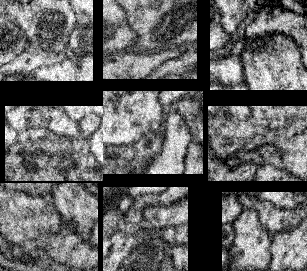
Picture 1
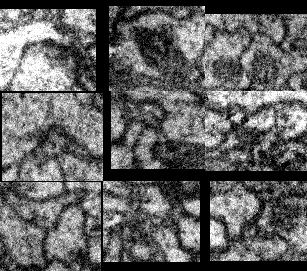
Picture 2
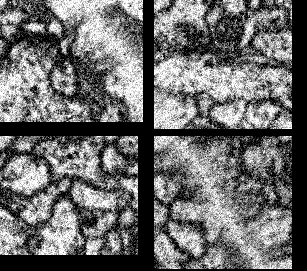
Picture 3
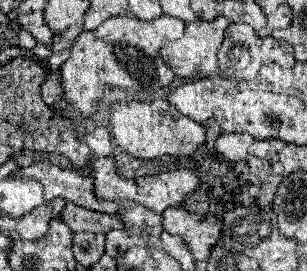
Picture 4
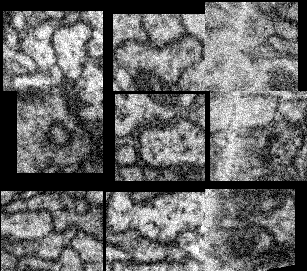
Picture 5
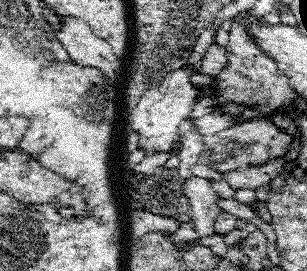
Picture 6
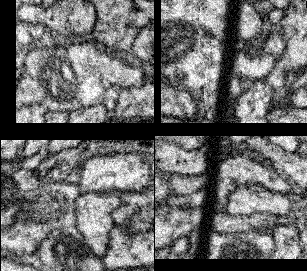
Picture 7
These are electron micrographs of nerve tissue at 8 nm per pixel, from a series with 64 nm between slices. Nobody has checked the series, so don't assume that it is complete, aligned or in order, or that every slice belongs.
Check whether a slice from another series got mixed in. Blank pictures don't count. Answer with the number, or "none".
6

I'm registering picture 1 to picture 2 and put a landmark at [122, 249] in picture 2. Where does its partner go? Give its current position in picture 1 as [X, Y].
[158, 270]

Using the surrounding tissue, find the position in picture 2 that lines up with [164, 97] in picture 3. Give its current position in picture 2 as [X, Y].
[207, 110]

